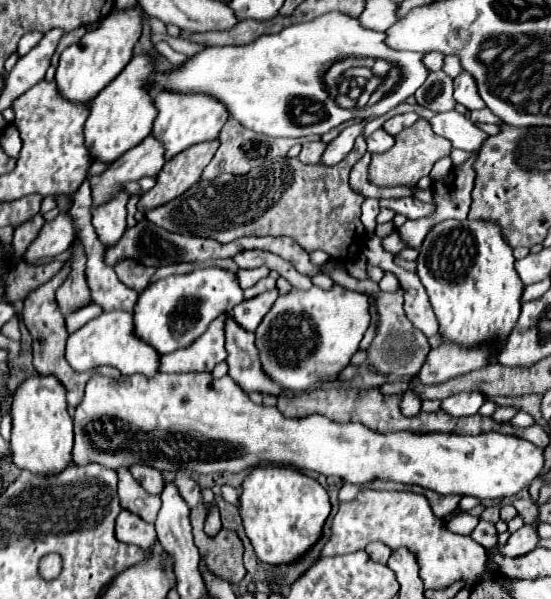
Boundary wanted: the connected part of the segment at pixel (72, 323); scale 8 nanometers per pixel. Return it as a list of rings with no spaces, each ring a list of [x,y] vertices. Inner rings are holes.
[[[92,302],[92,304],[69,314],[65,318],[65,325],[68,333],[74,333],[77,329],[80,329],[83,325],[85,325],[85,323],[99,316],[102,312],[102,308]]]

